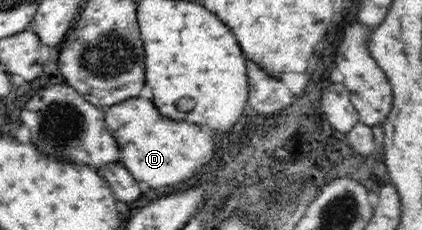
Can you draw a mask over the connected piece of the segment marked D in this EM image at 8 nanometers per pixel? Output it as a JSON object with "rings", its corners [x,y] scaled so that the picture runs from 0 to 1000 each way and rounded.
{"rings":[[[327,417],[277,457],[242,465],[242,478],[249,543],[282,643],[289,713],[303,730],[310,765],[320,770],[325,791],[348,787],[355,817],[377,822],[382,839],[405,830],[410,813],[429,813],[434,796],[467,770],[505,683],[505,604],[495,587],[500,574],[448,526],[415,526],[386,504],[360,430],[334,430]]]}

